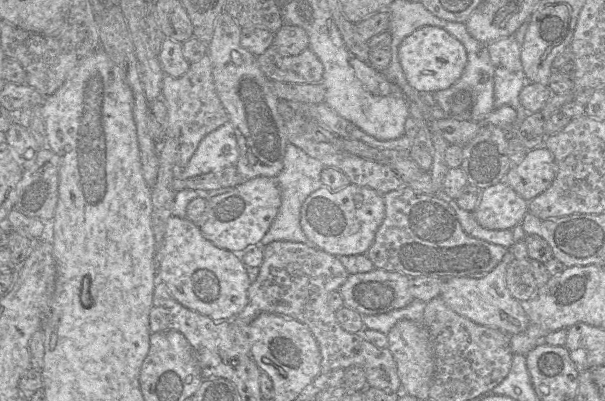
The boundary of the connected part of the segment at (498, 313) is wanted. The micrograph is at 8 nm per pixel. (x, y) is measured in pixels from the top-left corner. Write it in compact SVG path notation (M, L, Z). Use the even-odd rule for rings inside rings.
M525 240L515 242L502 258L501 262L485 277L453 277L445 280L440 297L457 314L490 328L496 328L509 336L524 332L529 319L520 301L509 292L505 283L507 268L513 260L528 259L528 248Z

